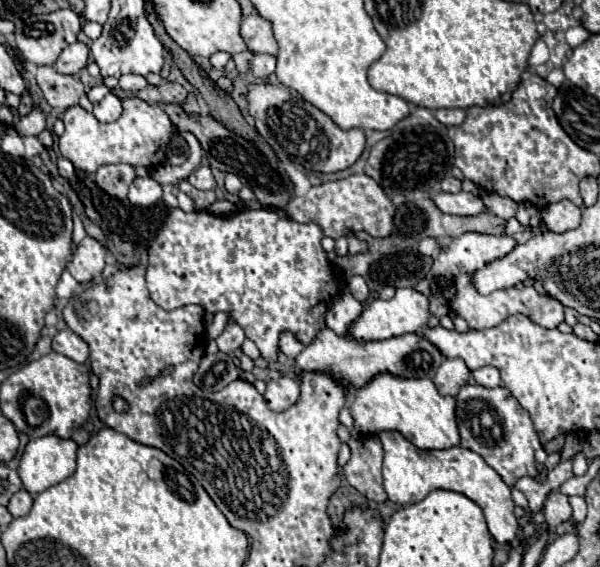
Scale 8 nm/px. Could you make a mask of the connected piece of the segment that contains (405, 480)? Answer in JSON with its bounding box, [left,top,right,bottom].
[377,432,519,544]

